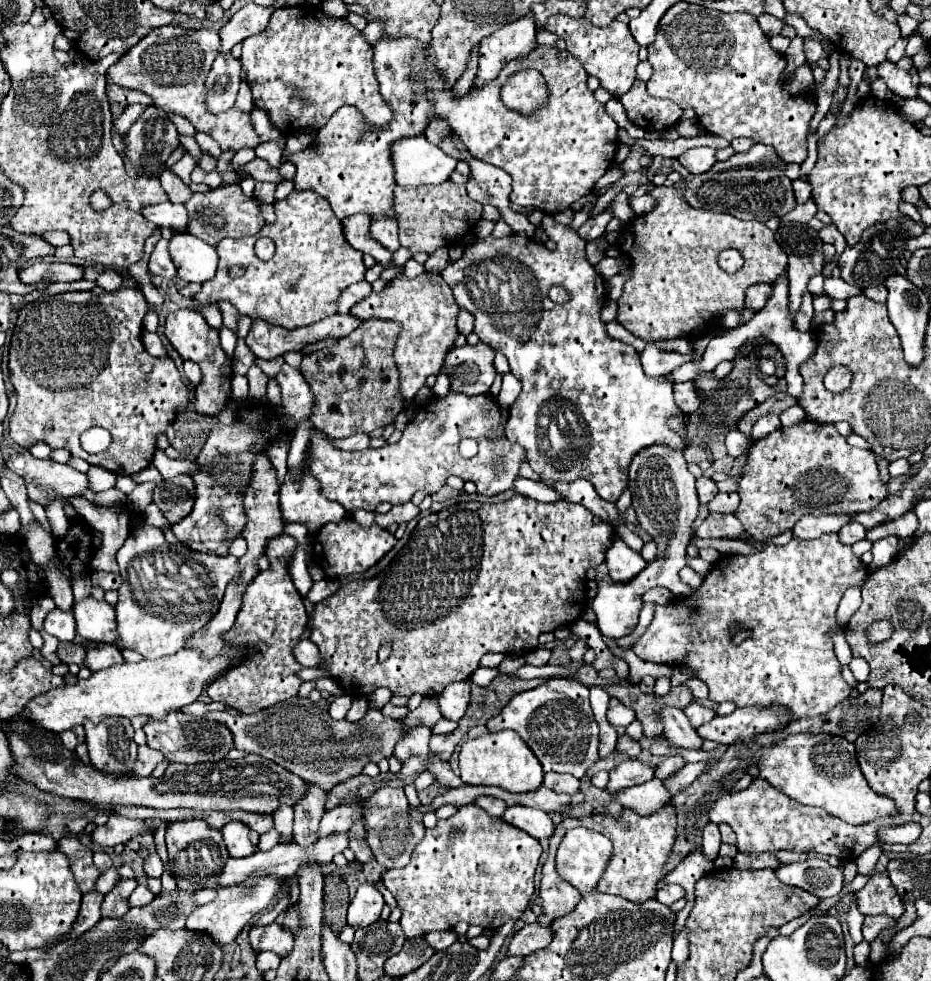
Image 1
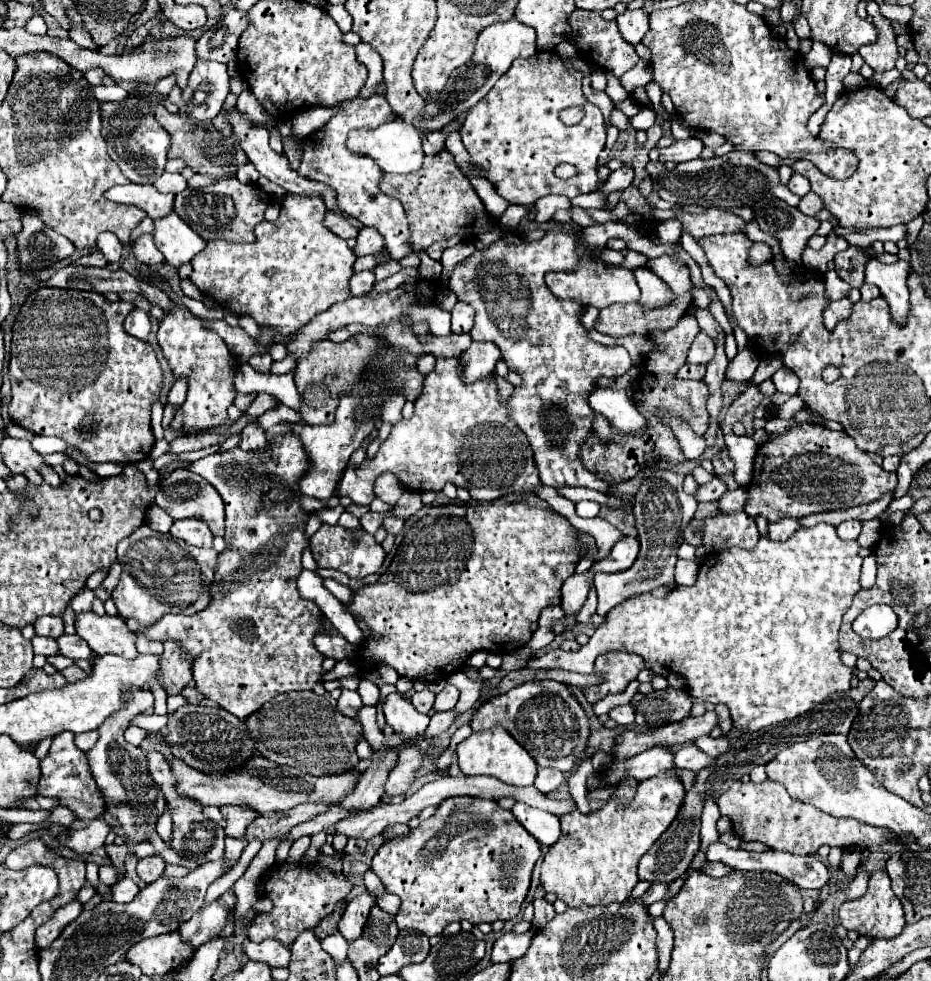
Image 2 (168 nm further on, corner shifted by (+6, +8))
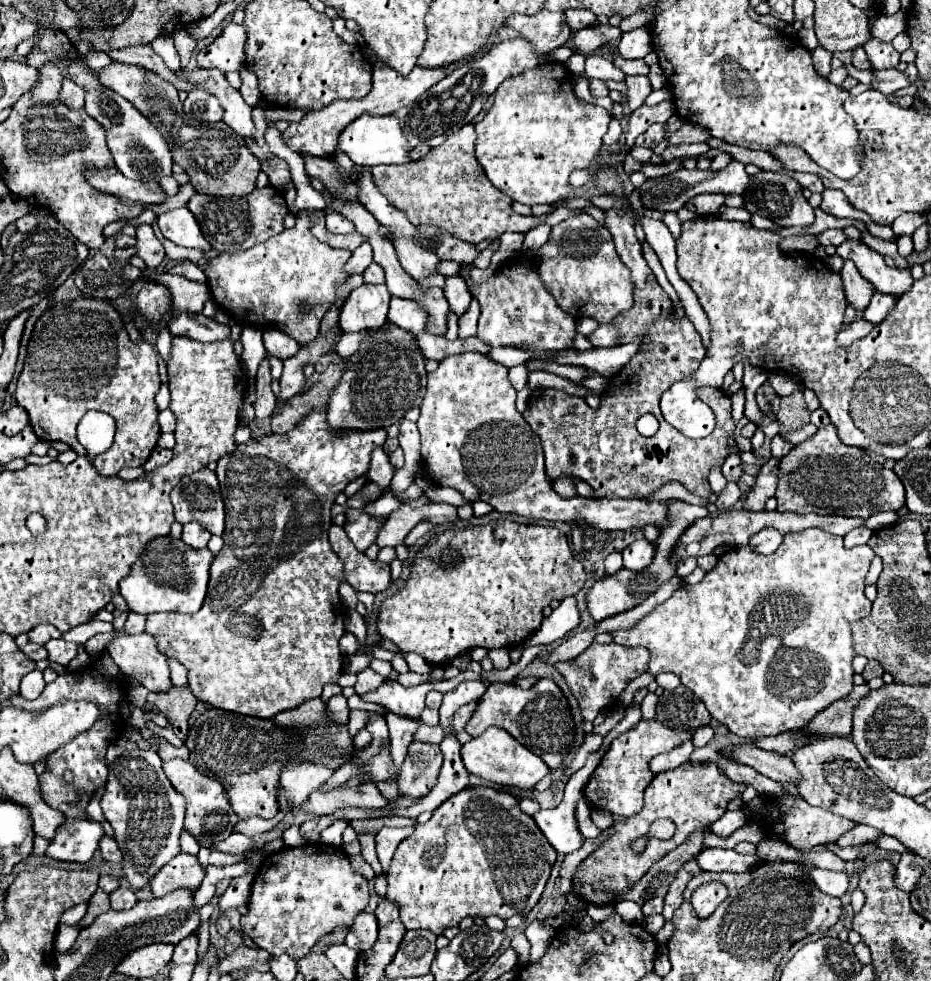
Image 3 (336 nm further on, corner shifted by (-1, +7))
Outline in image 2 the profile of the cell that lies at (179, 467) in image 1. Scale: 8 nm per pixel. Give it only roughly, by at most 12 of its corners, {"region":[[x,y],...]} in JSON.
{"region":[[292,433],[186,465],[226,505],[210,605],[148,629],[246,719],[312,689],[322,613],[296,577],[308,515],[258,507],[306,461]]}

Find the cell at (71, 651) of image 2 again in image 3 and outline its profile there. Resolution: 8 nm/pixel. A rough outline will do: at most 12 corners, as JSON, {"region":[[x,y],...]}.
{"region":[[65,640],[45,644],[49,662],[67,666],[77,656],[77,644]]}

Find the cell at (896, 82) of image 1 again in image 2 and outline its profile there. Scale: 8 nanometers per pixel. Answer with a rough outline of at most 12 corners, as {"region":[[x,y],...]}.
{"region":[[874,17],[880,31],[874,45],[858,53],[876,73],[894,69],[898,45],[890,23]]}

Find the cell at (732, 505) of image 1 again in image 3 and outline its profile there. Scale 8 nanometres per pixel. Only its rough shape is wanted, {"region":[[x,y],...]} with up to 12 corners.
{"region":[[777,464],[761,466],[755,486],[743,500],[747,510],[765,510],[777,488]]}

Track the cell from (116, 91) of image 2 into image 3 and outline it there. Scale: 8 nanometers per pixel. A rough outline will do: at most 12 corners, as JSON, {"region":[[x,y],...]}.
{"region":[[65,78],[59,102],[83,108],[83,88]]}

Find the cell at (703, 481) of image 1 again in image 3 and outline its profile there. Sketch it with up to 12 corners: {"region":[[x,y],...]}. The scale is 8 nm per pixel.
{"region":[[729,482],[715,506],[729,510],[741,500],[739,486]]}

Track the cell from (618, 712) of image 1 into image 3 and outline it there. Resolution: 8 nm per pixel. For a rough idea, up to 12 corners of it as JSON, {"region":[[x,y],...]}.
{"region":[[591,644],[557,672],[583,720],[649,668],[647,648]]}

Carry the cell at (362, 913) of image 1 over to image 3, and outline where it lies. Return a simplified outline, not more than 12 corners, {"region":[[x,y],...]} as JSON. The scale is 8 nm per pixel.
{"region":[[361,912],[345,944],[357,952],[377,942],[377,918]]}

